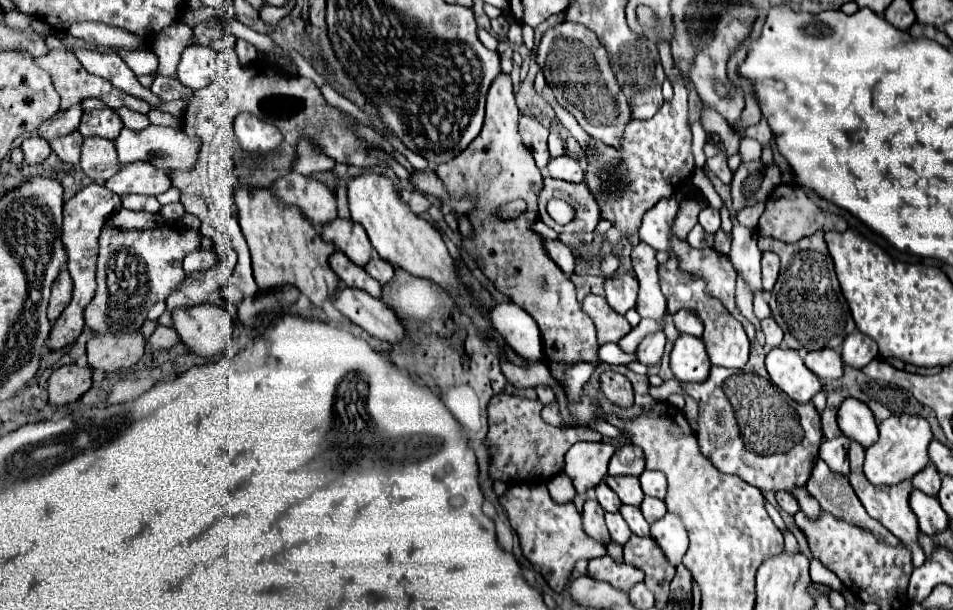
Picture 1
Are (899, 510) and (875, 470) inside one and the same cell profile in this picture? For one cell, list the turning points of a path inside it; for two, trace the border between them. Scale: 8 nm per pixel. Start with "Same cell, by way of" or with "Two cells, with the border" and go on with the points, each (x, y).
Two cells, with the border (866, 449), (863, 470), (865, 476), (874, 485), (895, 485), (900, 484), (905, 480), (912, 481)

